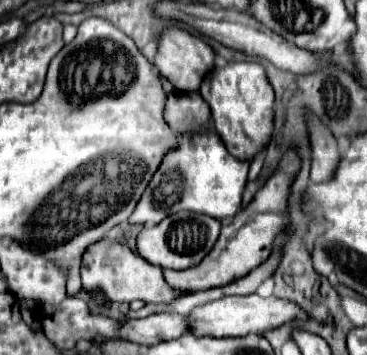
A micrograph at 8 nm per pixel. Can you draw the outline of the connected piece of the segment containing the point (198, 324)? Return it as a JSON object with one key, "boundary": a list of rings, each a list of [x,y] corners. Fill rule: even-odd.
{"boundary":[[[258,294],[248,296],[228,296],[216,302],[210,302],[206,306],[194,308],[190,314],[192,332],[196,336],[214,336],[214,338],[226,338],[226,336],[248,336],[248,334],[266,334],[270,330],[276,330],[288,322],[306,322],[310,316],[300,310],[300,306],[292,304],[290,300],[282,298],[260,298]]]}

